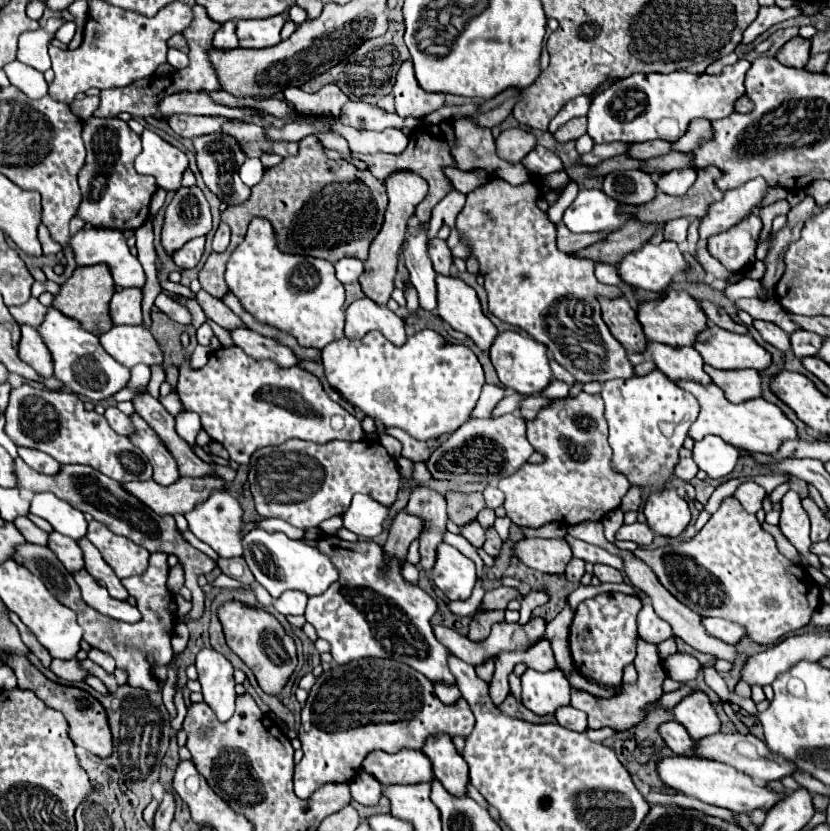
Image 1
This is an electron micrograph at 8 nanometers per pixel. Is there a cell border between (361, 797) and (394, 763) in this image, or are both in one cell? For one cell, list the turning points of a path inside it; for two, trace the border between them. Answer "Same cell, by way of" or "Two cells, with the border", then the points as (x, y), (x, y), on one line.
Two cells, with the border (363, 771), (374, 776), (384, 788)

